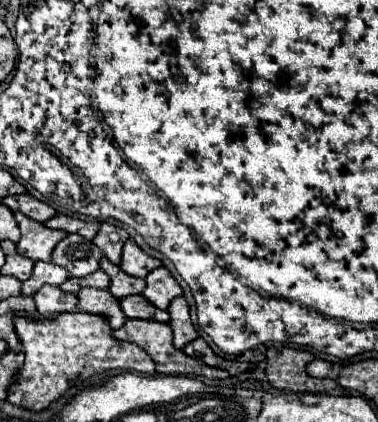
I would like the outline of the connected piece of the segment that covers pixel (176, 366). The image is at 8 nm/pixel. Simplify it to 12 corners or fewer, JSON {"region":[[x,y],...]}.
{"region":[[127,319],[113,337],[137,343],[163,375],[225,379],[175,349],[167,323]]}

